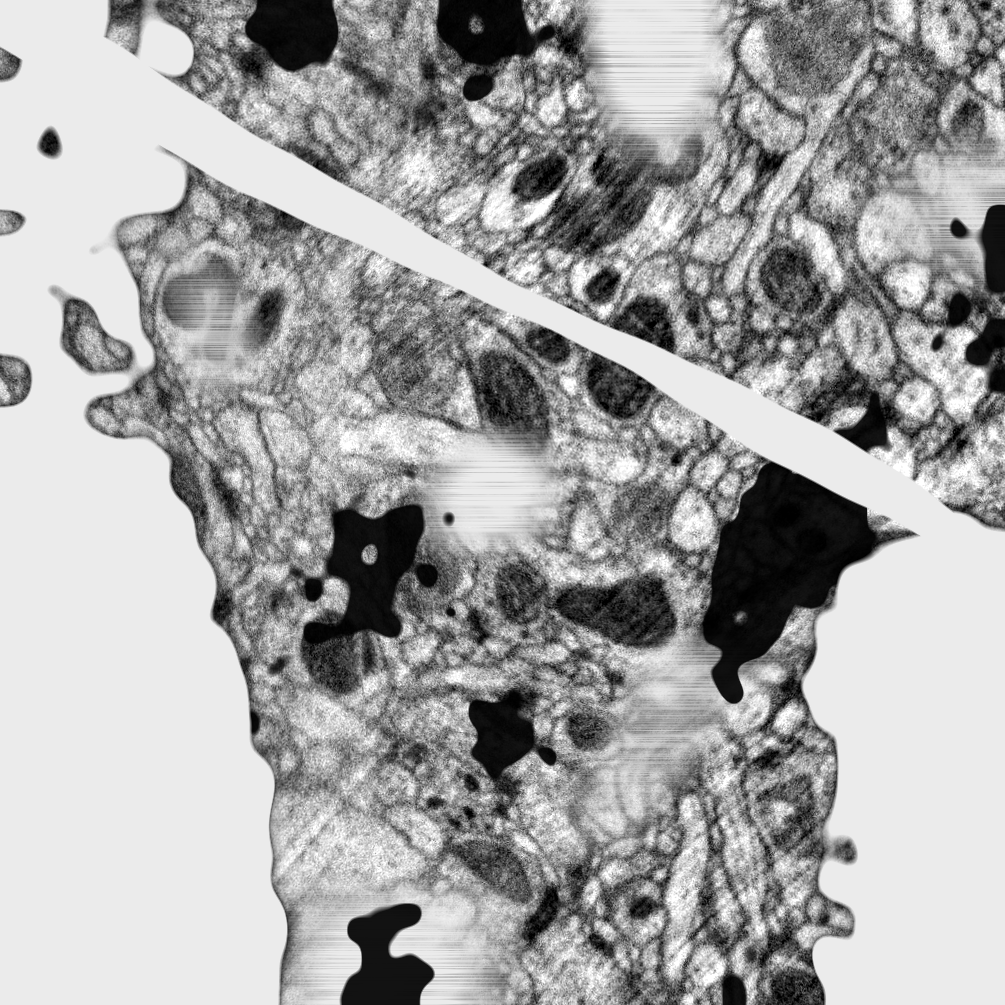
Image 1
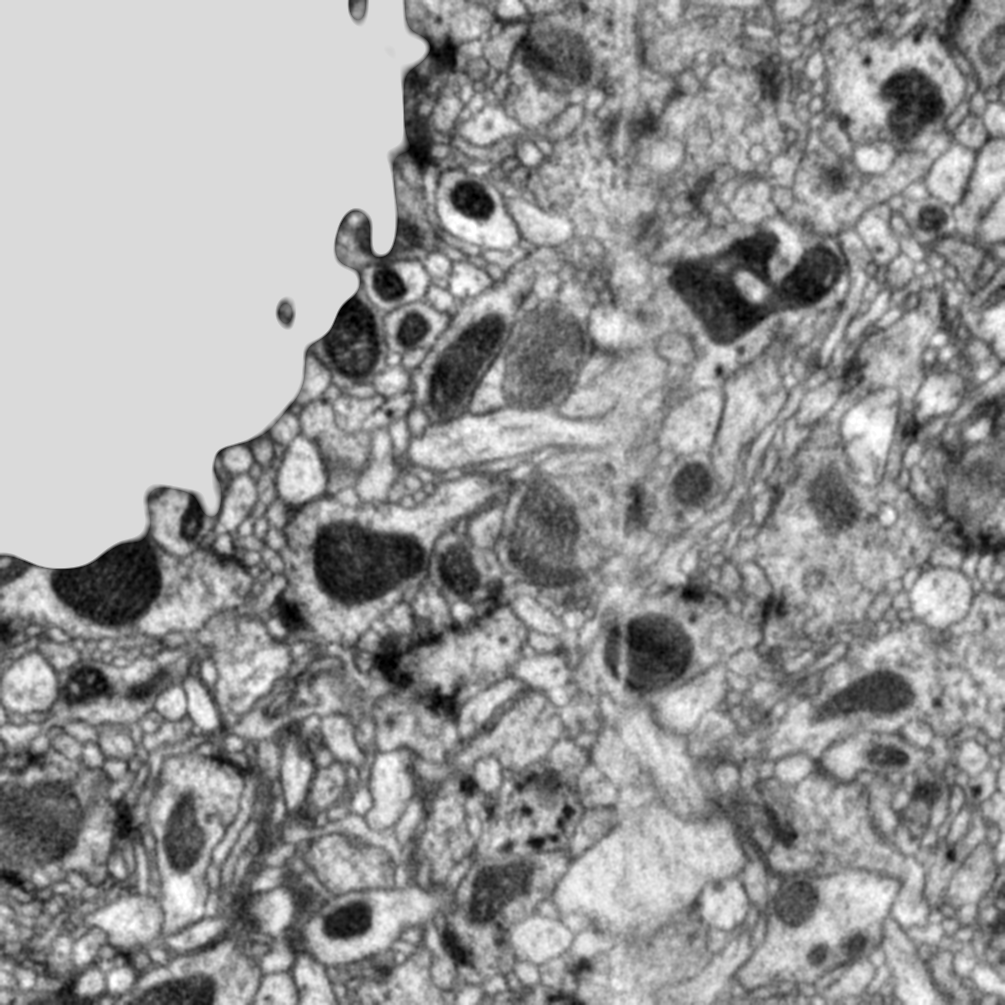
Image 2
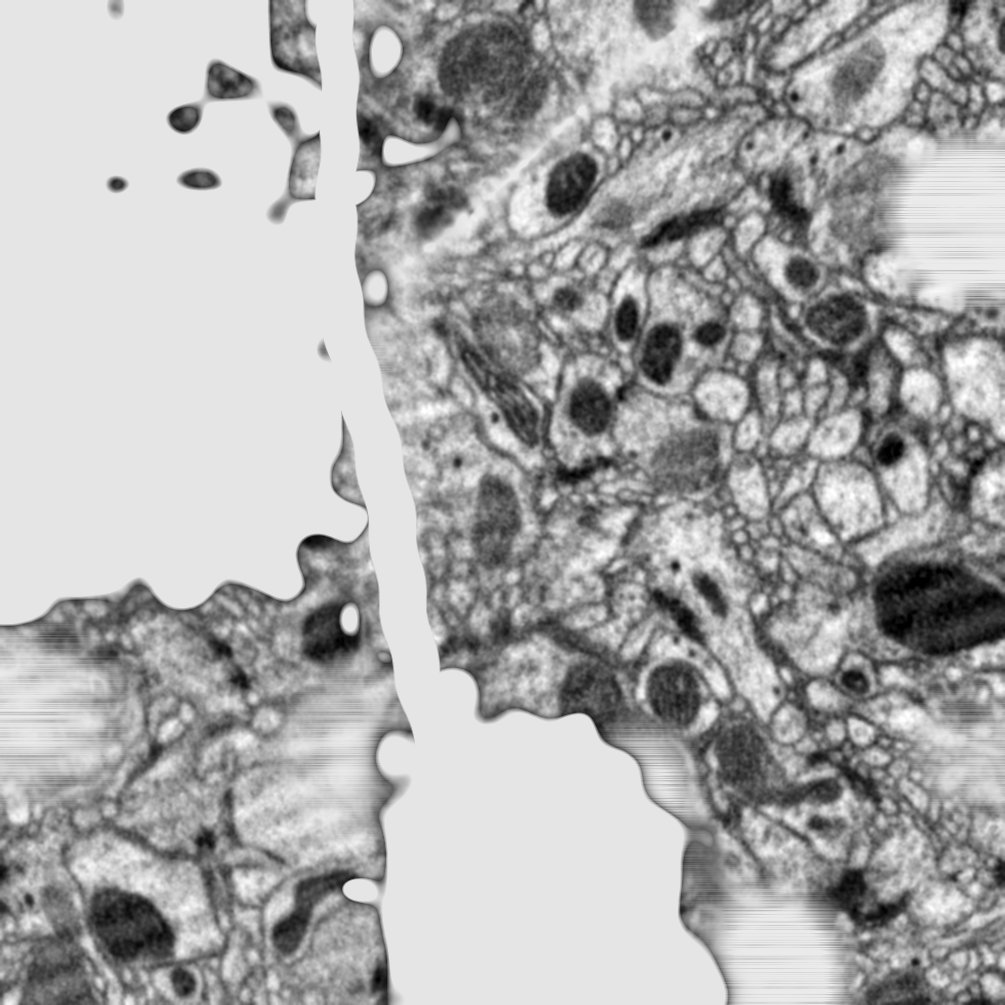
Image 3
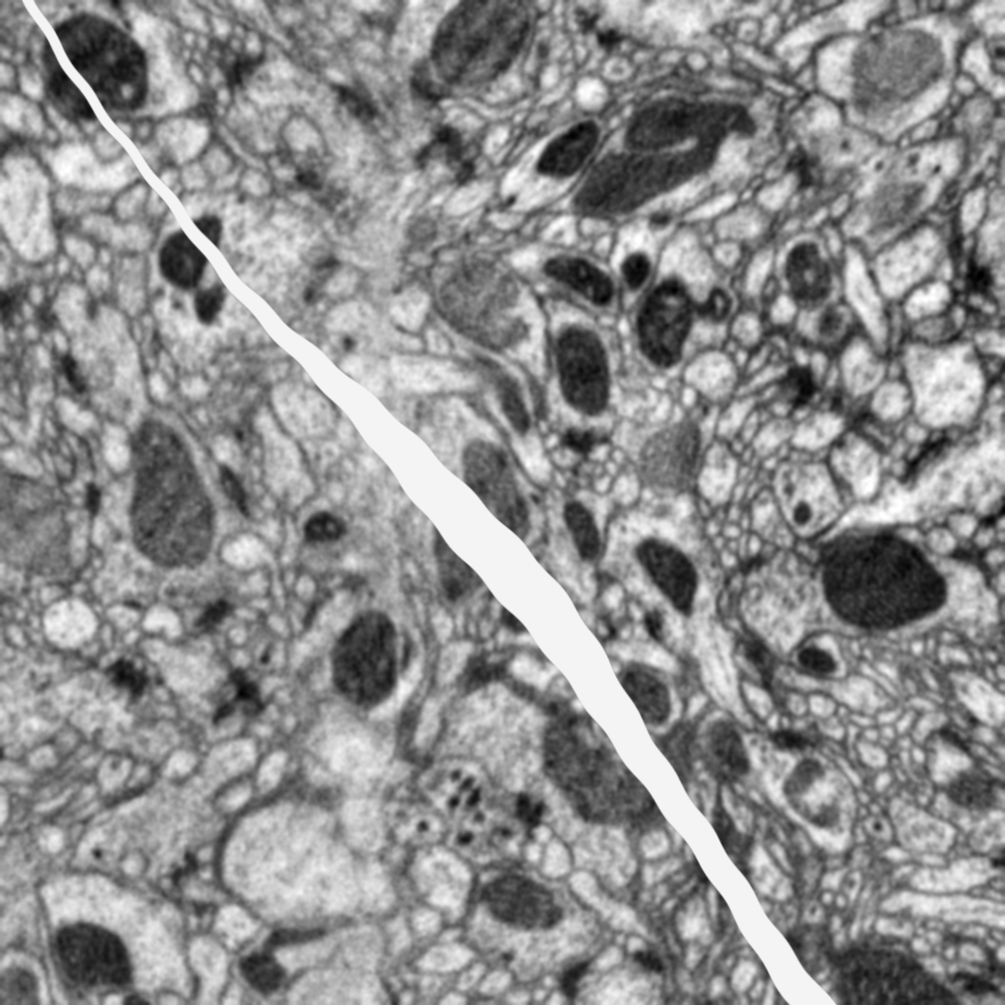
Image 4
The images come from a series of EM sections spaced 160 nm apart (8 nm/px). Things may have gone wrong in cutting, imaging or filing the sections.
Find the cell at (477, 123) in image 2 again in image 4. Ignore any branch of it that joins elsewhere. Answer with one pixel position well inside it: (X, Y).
(592, 95)

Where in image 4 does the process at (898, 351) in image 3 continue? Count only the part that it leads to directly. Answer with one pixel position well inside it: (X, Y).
(859, 289)

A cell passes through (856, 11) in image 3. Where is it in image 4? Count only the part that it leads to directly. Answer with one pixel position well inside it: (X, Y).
(796, 50)

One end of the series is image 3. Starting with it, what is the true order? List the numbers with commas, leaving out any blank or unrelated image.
3, 4, 1, 2

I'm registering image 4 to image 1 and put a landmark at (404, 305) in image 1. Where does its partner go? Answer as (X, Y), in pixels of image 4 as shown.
(459, 259)

